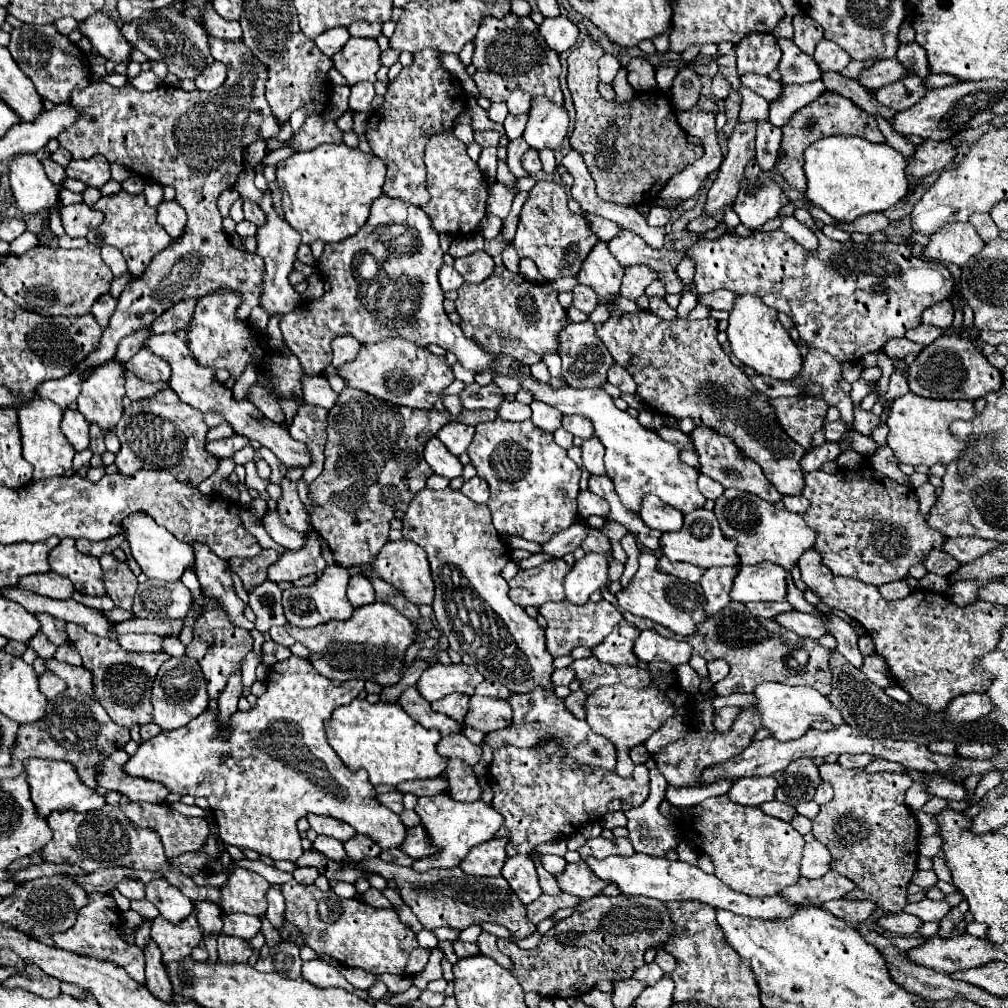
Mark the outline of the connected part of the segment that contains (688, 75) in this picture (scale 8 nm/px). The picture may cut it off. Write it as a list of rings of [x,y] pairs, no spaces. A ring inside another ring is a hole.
[[[681,68],[679,74],[673,80],[673,88],[671,88],[671,102],[677,110],[687,110],[693,108],[699,100],[699,90],[701,90],[701,82],[699,82],[699,74],[691,68]]]

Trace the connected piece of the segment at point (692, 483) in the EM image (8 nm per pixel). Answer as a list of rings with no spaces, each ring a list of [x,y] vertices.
[[[517,360],[509,366],[507,376],[517,376],[521,382],[521,388],[531,392],[535,400],[545,402],[563,414],[581,414],[591,420],[591,424],[595,428],[595,436],[605,446],[607,474],[611,476],[611,480],[615,484],[615,492],[629,512],[639,514],[645,494],[659,496],[663,502],[677,506],[683,514],[703,508],[705,498],[697,490],[699,472],[681,460],[679,448],[675,444],[663,440],[657,432],[643,428],[637,422],[637,418],[633,418],[631,414],[619,410],[613,404],[613,398],[603,388],[591,388],[591,390],[577,390],[571,386],[553,388],[549,382],[539,382],[533,376],[525,376],[523,364]]]

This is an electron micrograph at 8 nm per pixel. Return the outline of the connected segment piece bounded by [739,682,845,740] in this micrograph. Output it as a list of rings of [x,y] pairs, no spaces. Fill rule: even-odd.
[[[761,682],[755,686],[753,694],[757,696],[757,702],[753,702],[745,708],[739,708],[739,710],[753,710],[755,714],[759,714],[761,728],[769,730],[771,736],[777,740],[799,738],[817,720],[825,720],[835,726],[845,724],[841,712],[837,708],[833,708],[831,702],[823,694],[819,694],[815,688],[809,688],[809,686],[787,686],[787,684],[779,684],[779,682]]]

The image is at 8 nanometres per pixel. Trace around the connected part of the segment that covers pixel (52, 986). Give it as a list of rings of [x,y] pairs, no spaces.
[[[41,972],[37,974],[29,974],[29,976],[21,976],[21,974],[15,974],[9,978],[9,988],[23,988],[23,990],[29,990],[29,992],[35,992],[43,998],[57,998],[61,994],[61,980],[53,978],[53,976],[39,976]]]

